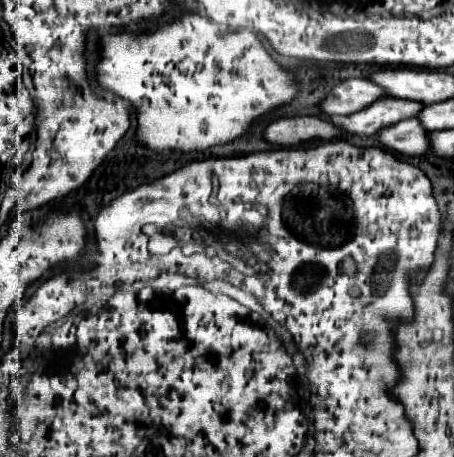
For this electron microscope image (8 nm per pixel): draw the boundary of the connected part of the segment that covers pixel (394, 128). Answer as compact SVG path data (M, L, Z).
M417 118L401 120L397 124L391 124L387 128L381 128L381 132L375 134L375 140L385 146L387 150L393 150L403 156L421 156L429 150L429 142L425 140L425 128L419 124Z

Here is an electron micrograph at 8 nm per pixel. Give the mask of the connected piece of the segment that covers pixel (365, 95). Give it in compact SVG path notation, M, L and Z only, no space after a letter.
M349 78L345 82L337 84L319 102L319 110L327 116L335 116L335 114L345 116L345 114L353 114L353 112L369 106L371 102L375 102L381 96L385 96L385 94L373 82L365 82L365 78Z

